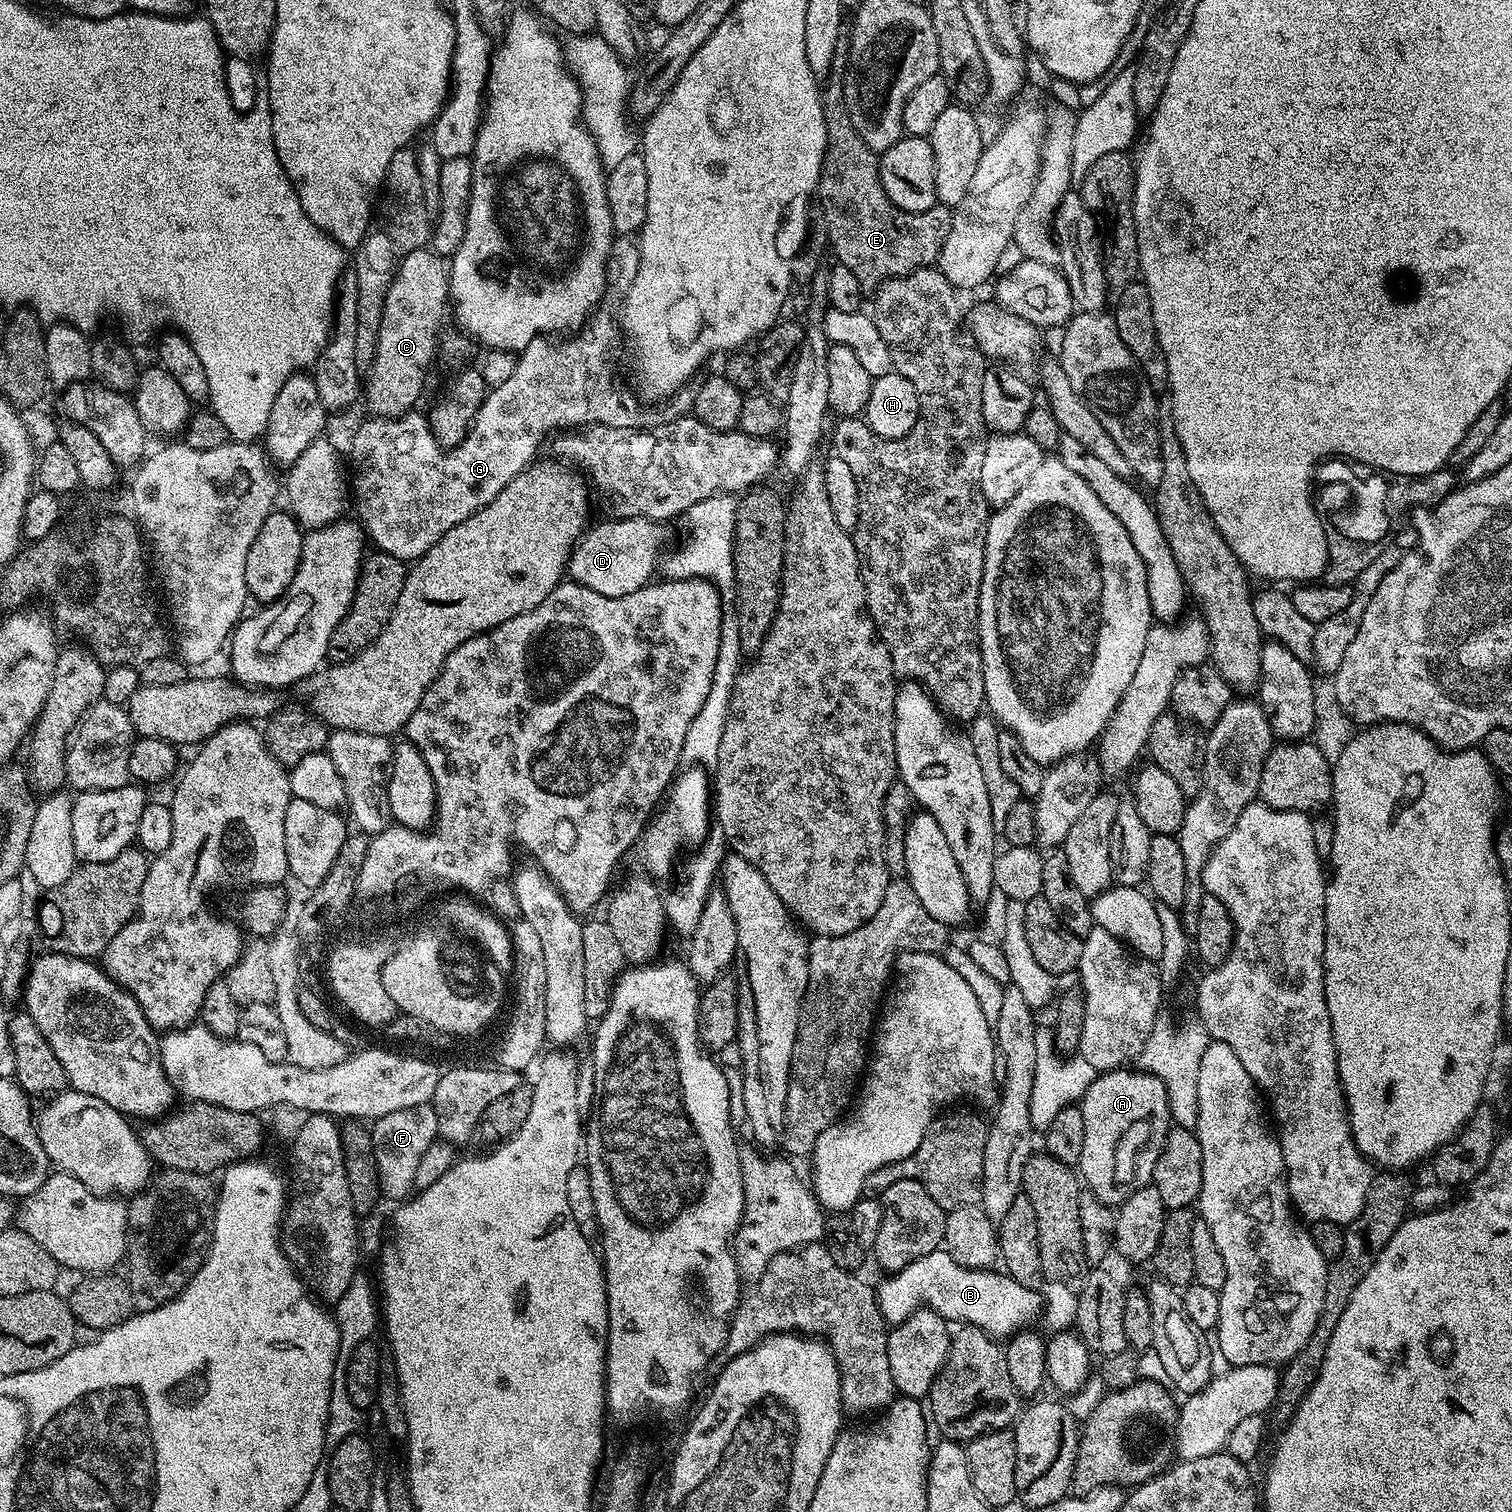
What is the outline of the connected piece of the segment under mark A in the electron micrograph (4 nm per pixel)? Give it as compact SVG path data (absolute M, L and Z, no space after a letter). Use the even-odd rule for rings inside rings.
M1130 1069L1101 1071L1078 1104L1085 1123L1078 1172L1083 1183L1109 1206L1120 1205L1132 1191L1151 1181L1164 1137L1174 1124L1164 1083L1154 1074Z

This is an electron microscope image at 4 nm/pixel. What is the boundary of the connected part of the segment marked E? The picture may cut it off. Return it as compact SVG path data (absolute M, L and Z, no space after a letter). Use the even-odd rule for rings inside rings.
M826 84L821 100L828 149L824 151L815 195L820 196L820 208L824 211L822 228L830 252L832 250L835 259L846 266L846 270L852 271L866 290L879 288L882 281L892 276L904 276L915 268L935 265L946 242L946 234L950 234L953 209L939 202L925 212L904 212L895 208L890 198L886 198L886 190L882 190L877 153L862 142L850 121L844 84L840 84L836 92Z

